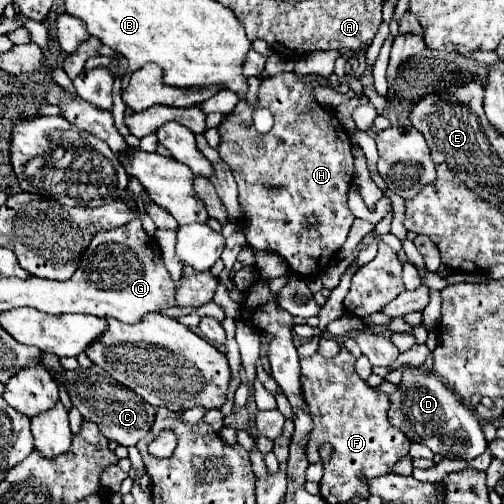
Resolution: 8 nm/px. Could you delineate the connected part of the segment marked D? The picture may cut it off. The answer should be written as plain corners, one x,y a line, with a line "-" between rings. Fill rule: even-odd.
408,367
404,371
404,379
398,385
400,393
392,393
392,409
388,411
390,421
396,427
406,431
406,437
428,445
434,453
444,457
458,457
458,459
474,459
488,449
488,441
484,439
482,427
474,413
464,407
462,401
446,387
434,373
424,373
422,367

